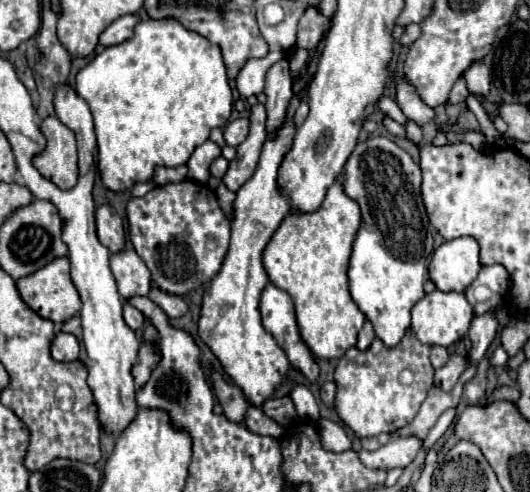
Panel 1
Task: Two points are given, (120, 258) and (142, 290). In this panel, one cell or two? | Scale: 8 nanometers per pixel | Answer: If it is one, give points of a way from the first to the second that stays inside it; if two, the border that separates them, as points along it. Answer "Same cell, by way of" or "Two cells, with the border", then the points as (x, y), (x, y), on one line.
Same cell, by way of (144, 275)

